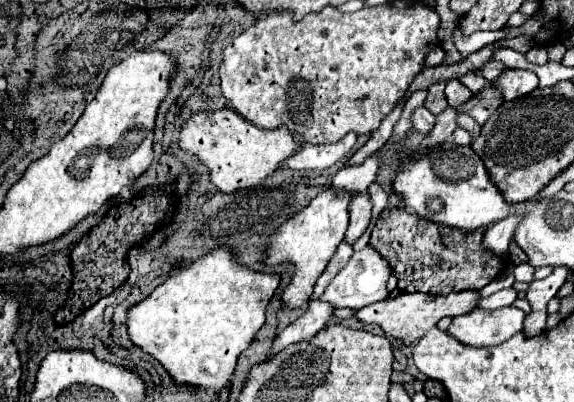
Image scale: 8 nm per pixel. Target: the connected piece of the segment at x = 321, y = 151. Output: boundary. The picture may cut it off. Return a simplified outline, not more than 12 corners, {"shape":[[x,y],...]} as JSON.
{"shape":[[357,140],[303,146],[281,168],[325,170],[345,160]]}

